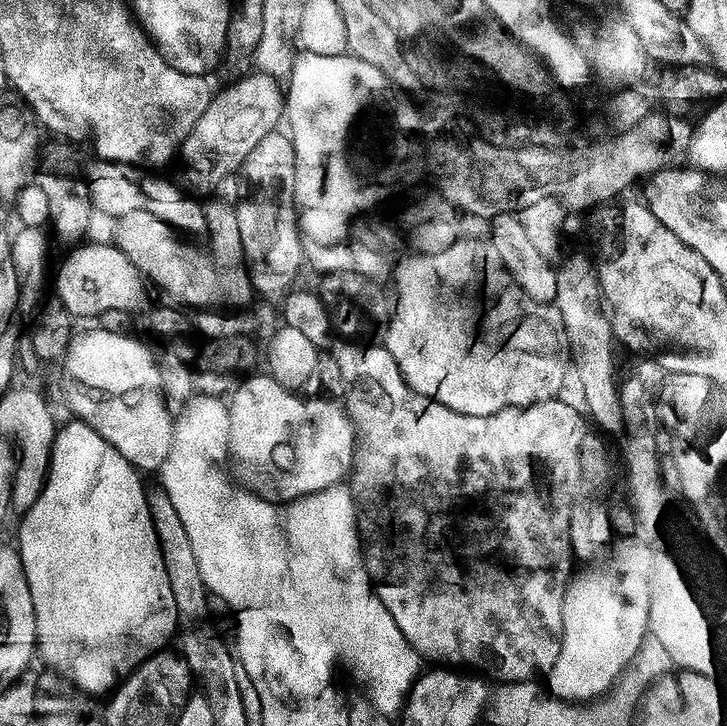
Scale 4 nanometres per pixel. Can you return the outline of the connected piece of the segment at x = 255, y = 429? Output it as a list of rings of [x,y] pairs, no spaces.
[[[267,374],[254,375],[241,379],[232,388],[232,400],[227,401],[231,475],[248,491],[273,502],[297,500],[306,494],[326,490],[326,486],[341,483],[351,473],[352,456],[356,453],[356,431],[352,428],[348,413],[344,411],[343,403],[323,395],[308,397],[308,394],[292,392]]]

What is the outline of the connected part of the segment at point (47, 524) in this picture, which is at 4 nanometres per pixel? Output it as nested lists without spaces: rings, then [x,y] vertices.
[[[69,419],[69,424],[57,431],[52,440],[52,453],[48,459],[48,477],[44,479],[42,490],[28,511],[20,519],[20,544],[18,551],[20,561],[26,574],[26,582],[30,586],[30,598],[34,602],[34,622],[36,623],[36,652],[44,659],[43,667],[65,676],[75,688],[89,697],[111,693],[112,689],[132,672],[146,658],[150,658],[169,647],[176,634],[176,611],[174,610],[174,593],[170,590],[170,578],[166,578],[166,566],[162,566],[162,550],[156,537],[157,521],[152,521],[152,512],[148,509],[148,496],[144,493],[141,473],[102,434],[98,434],[81,420]]]

